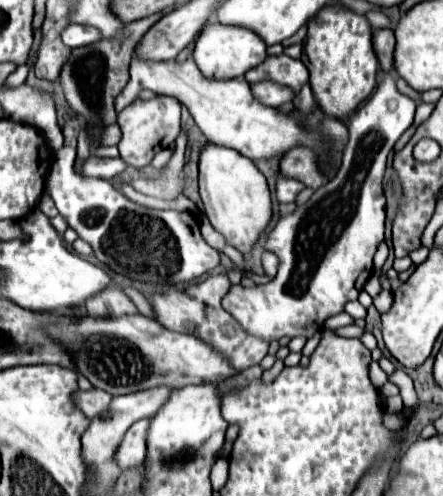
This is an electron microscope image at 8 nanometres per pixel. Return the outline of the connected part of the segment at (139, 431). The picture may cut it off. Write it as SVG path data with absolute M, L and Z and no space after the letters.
M140 420L128 428L114 458L118 468L130 470L138 468L146 456L146 430L150 420Z

